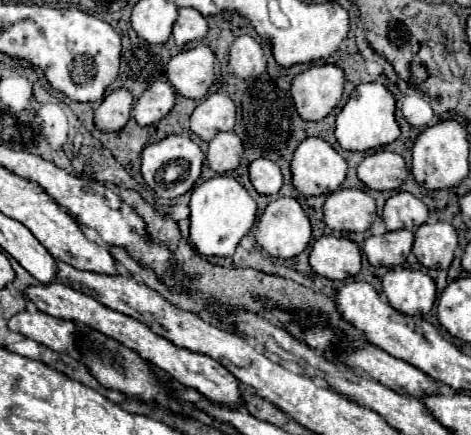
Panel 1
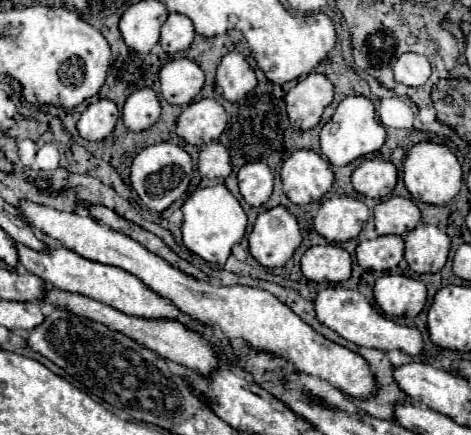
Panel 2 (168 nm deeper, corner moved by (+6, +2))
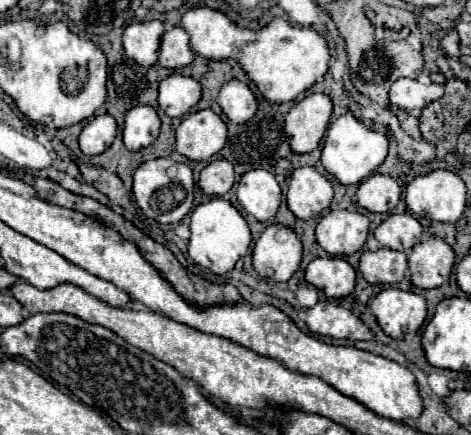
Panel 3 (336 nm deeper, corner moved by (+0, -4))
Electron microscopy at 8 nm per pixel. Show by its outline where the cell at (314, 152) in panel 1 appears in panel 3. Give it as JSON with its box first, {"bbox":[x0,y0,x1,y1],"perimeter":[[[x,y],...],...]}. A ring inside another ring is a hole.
{"bbox":[287,167,333,219],"perimeter":[[[299,167],[291,175],[287,187],[287,207],[297,219],[313,219],[321,215],[333,199],[331,183],[315,167]]]}

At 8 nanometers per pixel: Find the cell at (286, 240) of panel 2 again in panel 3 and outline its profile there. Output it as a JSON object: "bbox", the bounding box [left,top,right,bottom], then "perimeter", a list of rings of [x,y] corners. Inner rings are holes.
{"bbox":[253,225,301,281],"perimeter":[[[269,225],[253,247],[253,269],[269,281],[287,281],[301,263],[301,241],[283,225]]]}

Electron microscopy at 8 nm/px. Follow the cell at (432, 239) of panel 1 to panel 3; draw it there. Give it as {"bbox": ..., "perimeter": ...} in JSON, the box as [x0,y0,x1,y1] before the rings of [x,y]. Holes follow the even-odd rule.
{"bbox":[409,237,455,289],"perimeter":[[[431,237],[415,245],[409,253],[411,283],[419,289],[441,287],[449,281],[451,269],[455,265],[453,249],[439,237]]]}

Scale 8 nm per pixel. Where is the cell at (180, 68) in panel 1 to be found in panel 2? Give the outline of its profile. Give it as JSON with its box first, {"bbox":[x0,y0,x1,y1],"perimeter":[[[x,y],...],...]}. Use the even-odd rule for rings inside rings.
{"bbox":[161,57,205,105],"perimeter":[[[187,57],[173,59],[161,67],[161,93],[171,105],[189,105],[205,83],[203,69]]]}

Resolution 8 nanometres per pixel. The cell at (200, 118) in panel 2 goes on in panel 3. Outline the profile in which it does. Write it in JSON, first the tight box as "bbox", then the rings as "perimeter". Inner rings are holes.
{"bbox":[175,109,227,161],"perimeter":[[[211,109],[183,117],[175,131],[175,149],[189,161],[209,161],[227,141],[227,127]]]}

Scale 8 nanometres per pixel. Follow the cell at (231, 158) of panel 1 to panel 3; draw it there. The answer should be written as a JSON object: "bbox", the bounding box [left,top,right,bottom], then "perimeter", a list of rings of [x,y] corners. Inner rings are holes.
{"bbox":[199,159,235,197],"perimeter":[[[225,159],[211,161],[199,175],[199,187],[203,189],[205,195],[213,197],[223,197],[235,183],[235,173],[233,165]]]}

